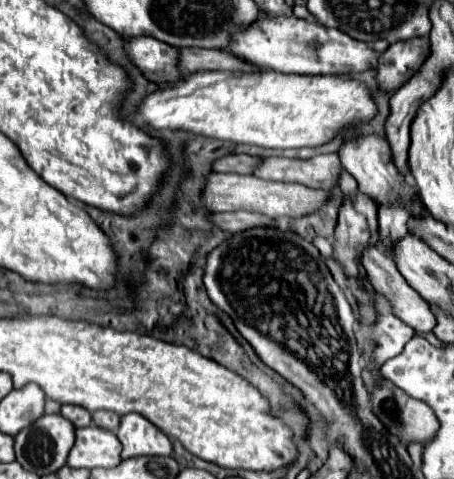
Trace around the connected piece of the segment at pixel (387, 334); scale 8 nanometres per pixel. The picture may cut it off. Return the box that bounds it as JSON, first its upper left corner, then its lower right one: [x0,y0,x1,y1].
[357,293,413,365]

